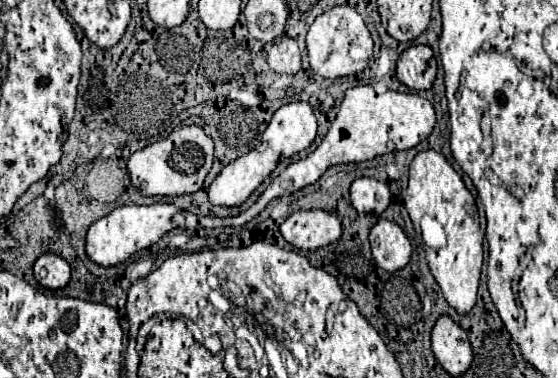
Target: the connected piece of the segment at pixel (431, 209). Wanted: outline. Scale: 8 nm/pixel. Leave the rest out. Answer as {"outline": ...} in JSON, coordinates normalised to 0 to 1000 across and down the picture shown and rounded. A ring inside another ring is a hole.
{"outline":[[[758,397],[751,402],[733,444],[733,487],[726,508],[726,550],[740,582],[744,608],[751,608],[751,582],[758,566],[787,582],[801,619],[801,651],[790,661],[772,661],[765,672],[765,693],[780,746],[787,751],[797,794],[830,836],[851,810],[858,725],[867,685],[866,619],[858,587],[842,558],[851,558],[851,524],[837,503],[826,466],[812,450],[812,439],[797,423],[790,402]]]}

